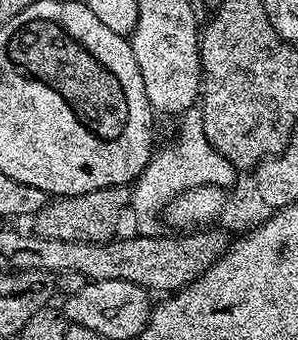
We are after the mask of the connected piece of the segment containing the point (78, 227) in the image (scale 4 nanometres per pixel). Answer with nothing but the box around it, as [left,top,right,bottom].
[32,186,130,244]

